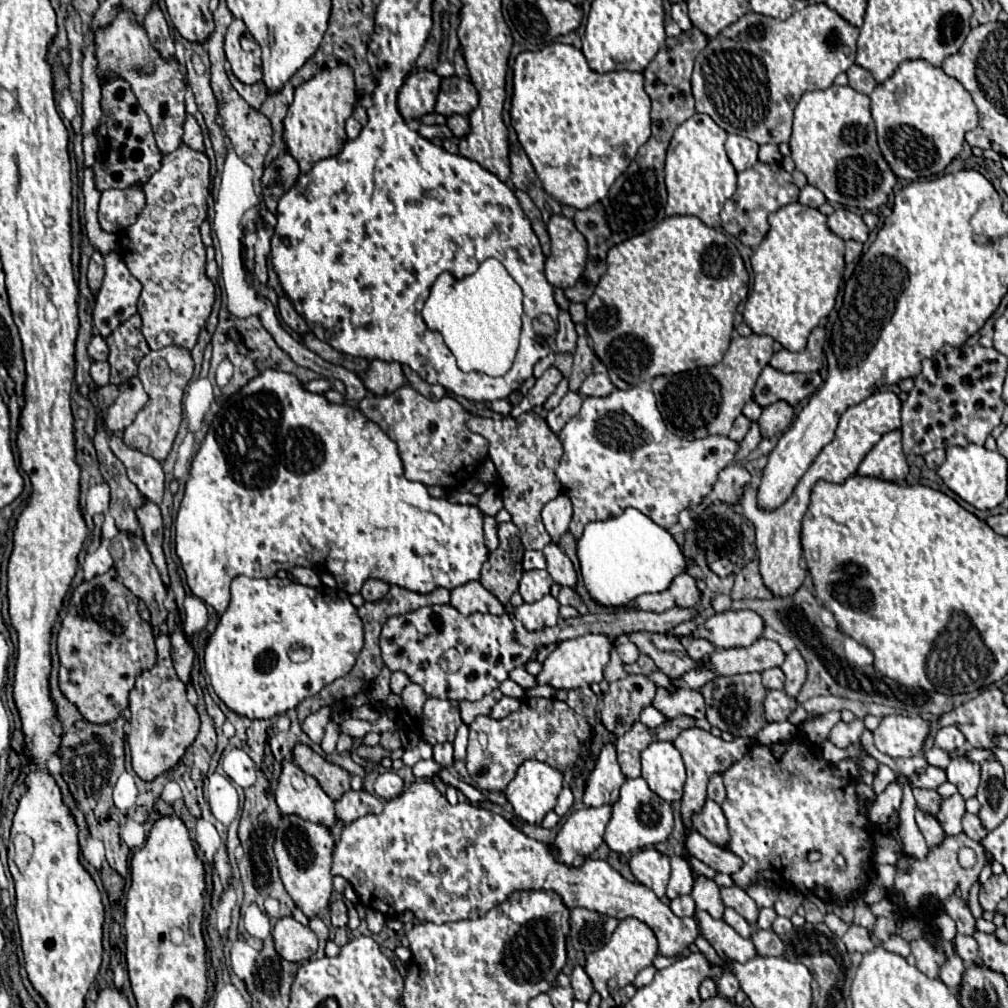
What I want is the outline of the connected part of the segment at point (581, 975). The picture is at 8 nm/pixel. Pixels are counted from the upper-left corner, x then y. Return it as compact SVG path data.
M575 967L573 969L573 973L571 973L571 987L575 991L575 999L577 1001L585 1001L587 1003L589 997L593 995L593 983L587 977L583 967Z

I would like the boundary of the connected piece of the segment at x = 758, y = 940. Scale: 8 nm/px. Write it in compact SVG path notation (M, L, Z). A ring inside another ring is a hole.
M753 929L751 941L755 943L755 949L763 957L781 957L783 955L783 941L773 931Z

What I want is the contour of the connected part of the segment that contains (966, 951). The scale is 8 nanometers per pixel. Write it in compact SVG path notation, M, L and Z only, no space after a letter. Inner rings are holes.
M957 935L955 937L955 947L957 947L957 955L967 963L975 963L979 959L979 945L973 937L963 937L963 935Z

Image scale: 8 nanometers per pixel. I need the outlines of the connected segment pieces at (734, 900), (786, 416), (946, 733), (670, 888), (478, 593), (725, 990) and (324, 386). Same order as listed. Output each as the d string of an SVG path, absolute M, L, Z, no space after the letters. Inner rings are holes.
M723 887L721 889L721 897L723 897L725 907L735 909L739 915L743 915L749 921L749 925L755 925L757 923L759 909L757 909L755 901L741 887L729 887L729 889Z
M777 401L777 403L763 407L763 413L759 417L761 435L773 437L773 435L783 433L783 429L787 429L791 425L793 415L795 415L795 407L789 405L787 401Z
M943 727L935 735L935 747L941 747L947 753L953 749L965 747L965 743L967 743L967 739L963 737L963 733L957 727Z
M671 857L671 879L667 885L667 897L675 899L681 895L689 895L693 885L693 871L685 857Z
M471 581L467 585L453 589L451 605L463 615L473 615L475 611L491 613L491 615L505 615L503 603L493 593L489 593L479 581Z
M723 971L723 975L717 981L717 987L719 987L721 995L735 997L735 993L739 991L739 981L737 981L737 977L731 971Z
M318 379L304 384L304 387L310 392L323 394L332 388L332 383L326 379Z

